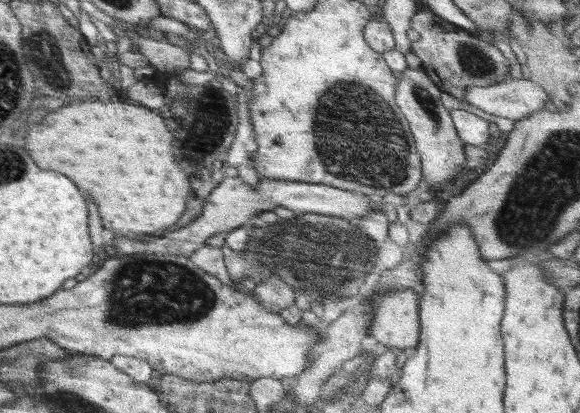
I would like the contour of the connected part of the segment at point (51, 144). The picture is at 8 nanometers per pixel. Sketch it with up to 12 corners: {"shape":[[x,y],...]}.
{"shape":[[66,101],[26,131],[38,167],[150,238],[188,207],[148,107]]}

